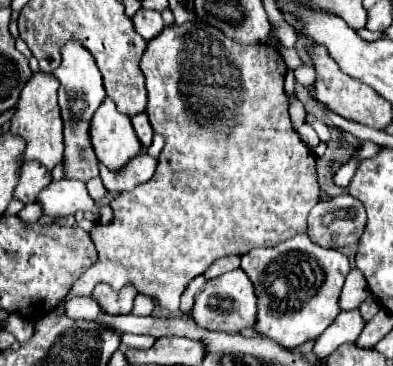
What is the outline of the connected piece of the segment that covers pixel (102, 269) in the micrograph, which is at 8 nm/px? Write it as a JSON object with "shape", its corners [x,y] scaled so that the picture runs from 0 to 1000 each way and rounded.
{"shape":[[[504,66],[433,71],[433,77],[417,77],[412,93],[402,93],[402,104],[392,104],[392,115],[377,120],[372,148],[361,153],[356,186],[372,208],[372,246],[377,246],[377,295],[372,295],[372,306],[377,306],[382,339],[392,350],[392,366],[407,366],[422,383],[422,399],[407,421],[402,459],[397,459],[397,475],[387,481],[387,492],[377,492],[372,503],[346,508],[331,525],[305,525],[280,552],[280,563],[290,574],[290,601],[275,617],[249,617],[244,612],[239,628],[229,634],[229,645],[244,667],[244,683],[249,683],[249,716],[239,727],[229,727],[229,738],[219,738],[188,770],[173,809],[142,842],[132,842],[122,852],[137,869],[163,863],[173,820],[198,814],[198,809],[229,809],[249,770],[270,770],[290,792],[310,792],[321,776],[336,776],[336,781],[346,781],[346,792],[356,803],[402,820],[402,831],[412,842],[422,842],[433,863],[448,863],[453,847],[458,847],[458,820],[453,814],[463,809],[463,798],[473,792],[483,765],[519,749],[539,727],[539,716],[550,716],[555,705],[575,705],[575,699],[621,699],[646,678],[697,678],[712,661],[723,661],[723,656],[733,656],[753,639],[774,639],[779,634],[779,596],[784,596],[789,574],[814,546],[804,426],[789,415],[789,404],[779,393],[768,393],[753,355],[743,350],[738,311],[733,311],[733,262],[723,251],[728,175],[723,175],[723,164],[718,164],[718,153],[702,131],[692,131],[692,126],[606,126],[595,109],[575,104],[545,71],[504,71]]]}

